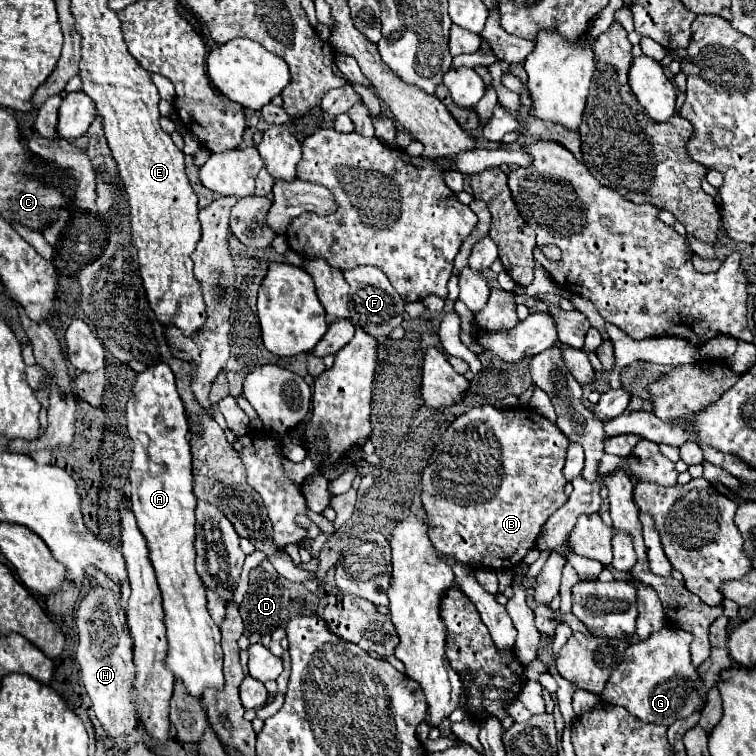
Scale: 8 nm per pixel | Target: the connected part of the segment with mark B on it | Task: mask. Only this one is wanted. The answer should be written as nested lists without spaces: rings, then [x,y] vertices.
[[[484,404],[484,406],[476,406],[472,410],[468,410],[466,414],[458,416],[454,422],[450,422],[450,426],[436,438],[434,442],[434,452],[428,458],[426,468],[422,470],[422,490],[420,490],[420,500],[422,500],[422,508],[426,512],[428,518],[428,538],[432,540],[432,546],[442,552],[442,554],[452,554],[458,562],[468,564],[468,566],[480,566],[480,568],[492,568],[492,570],[512,570],[516,566],[520,566],[520,562],[524,560],[524,556],[528,554],[528,550],[534,548],[534,542],[542,530],[542,526],[546,524],[546,520],[560,508],[566,504],[568,496],[564,494],[564,484],[568,482],[562,474],[564,468],[564,458],[566,458],[566,448],[568,448],[568,440],[566,436],[556,430],[556,424],[552,424],[550,420],[546,420],[544,416],[536,414],[530,408],[514,408],[514,410],[500,410],[496,406]]]

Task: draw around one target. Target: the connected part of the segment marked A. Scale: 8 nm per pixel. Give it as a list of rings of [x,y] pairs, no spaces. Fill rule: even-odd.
[[[156,364],[148,366],[144,372],[136,376],[136,382],[132,384],[132,394],[126,404],[126,432],[130,440],[134,442],[134,454],[132,454],[132,468],[128,474],[130,480],[130,504],[132,512],[136,516],[136,524],[140,532],[144,534],[150,550],[150,562],[156,572],[158,588],[162,592],[162,608],[164,608],[164,624],[166,624],[166,638],[168,638],[168,658],[166,666],[172,670],[176,678],[180,678],[194,698],[200,698],[206,688],[220,690],[224,686],[222,676],[222,650],[220,650],[220,628],[214,624],[206,610],[206,592],[204,584],[200,582],[200,576],[194,568],[194,506],[196,498],[192,494],[192,454],[190,454],[190,440],[188,436],[188,420],[184,414],[184,404],[176,392],[174,374],[168,368],[168,364]],[[140,434],[146,434],[148,444],[142,444]],[[152,460],[156,464],[164,464],[166,470],[160,476],[150,476],[146,462]]]

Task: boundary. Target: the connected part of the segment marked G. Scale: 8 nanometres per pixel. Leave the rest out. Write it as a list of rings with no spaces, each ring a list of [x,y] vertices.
[[[664,628],[652,634],[648,640],[632,642],[626,648],[620,666],[612,670],[600,694],[602,700],[626,708],[632,716],[648,724],[670,726],[680,718],[688,718],[702,706],[696,692],[696,688],[702,686],[702,680],[690,662],[690,642],[692,634],[680,628]]]

